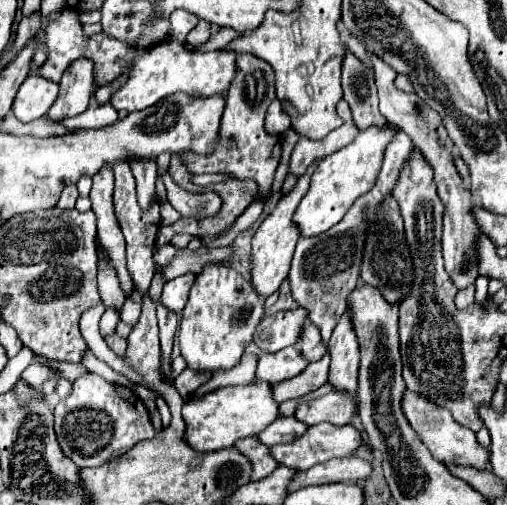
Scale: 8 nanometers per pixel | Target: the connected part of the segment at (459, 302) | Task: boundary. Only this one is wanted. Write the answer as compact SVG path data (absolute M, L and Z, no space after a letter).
M473 286L467 288L467 292L457 292L457 294L455 294L455 306L457 306L459 310L471 306L473 300L475 300L475 288L473 288Z

